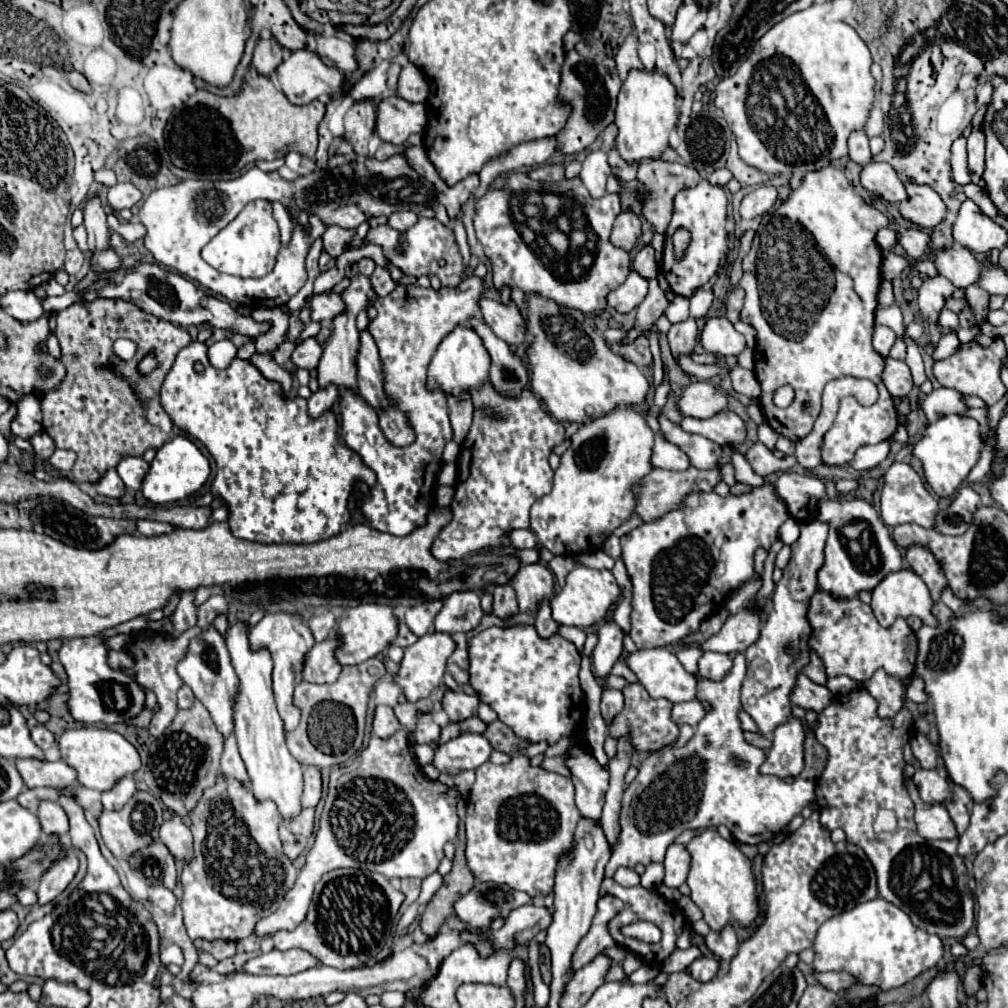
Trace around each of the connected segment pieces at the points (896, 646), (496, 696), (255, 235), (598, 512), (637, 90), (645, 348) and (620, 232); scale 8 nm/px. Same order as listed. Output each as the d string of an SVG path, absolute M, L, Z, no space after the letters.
M817 590L813 594L807 616L813 628L809 646L821 656L829 678L845 674L857 682L865 682L879 668L883 668L891 676L901 676L901 678L913 672L917 656L917 640L915 632L909 628L905 620L899 618L889 630L881 628L881 624L875 620L871 612L871 606L859 600L841 602L825 594L823 590Z
M513 626L513 628L489 628L477 634L469 644L469 684L477 690L481 702L489 704L501 722L505 722L519 738L529 742L547 740L555 744L561 736L575 736L579 724L585 718L585 696L579 684L579 662L581 656L577 648L555 634L549 640L541 640L533 626Z
M255 200L249 202L205 248L203 260L217 268L219 272L241 276L241 278L261 278L273 270L277 252L281 248L279 226L273 216L271 202Z
M615 408L611 414L597 418L589 424L583 424L579 432L571 438L571 446L567 448L567 452L561 456L561 464L555 470L553 490L533 504L531 526L527 530L513 530L509 534L511 546L517 550L545 546L553 554L567 556L579 556L603 548L605 540L613 534L613 530L633 516L635 510L633 486L635 482L639 482L639 478L645 478L653 470L651 454L653 454L653 432L647 426L645 418L637 414L633 408Z
M657 70L629 72L627 80L621 86L615 112L615 124L619 128L615 148L627 164L663 156L663 152L669 148L669 132L675 128L679 120L679 110L675 102L677 102L675 86L667 80L665 74Z
M639 336L633 344L627 344L627 346L621 346L619 352L617 352L621 358L627 358L629 362L645 368L653 362L651 358L651 352L649 352L649 340L645 336Z
M621 212L615 220L615 226L611 230L611 242L613 246L619 246L621 250L631 252L637 246L637 240L641 236L641 220L633 212Z

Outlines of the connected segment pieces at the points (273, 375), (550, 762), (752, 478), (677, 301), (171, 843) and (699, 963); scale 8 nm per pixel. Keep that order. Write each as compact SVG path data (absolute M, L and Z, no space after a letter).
M253 354L251 362L259 368L259 372L271 380L271 382L279 382L279 386L283 386L283 394L289 394L291 390L291 374L287 370L283 370L281 366L277 366L277 362L273 360L271 354Z
M555 756L555 758L545 758L543 760L543 768L545 770L551 770L551 772L557 772L557 774L563 774L563 776L571 776L571 770L567 768L567 764L565 764L565 760L567 760L569 756Z
M739 452L733 454L733 466L735 466L735 480L737 480L737 482L747 484L747 486L751 486L751 488L759 488L759 486L765 484L765 480L753 472L753 468L751 468L749 462L745 460L745 456L741 456Z
M675 296L671 300L671 304L669 304L669 308L665 310L665 314L667 314L667 318L669 318L671 324L683 322L683 318L689 318L689 300Z
M173 816L171 820L163 822L159 840L169 848L169 852L173 854L175 860L179 860L179 862L191 860L193 836L191 836L191 830L183 824L183 820L179 816Z
M701 956L699 960L695 960L689 968L691 976L699 982L709 982L711 978L715 978L717 970L719 970L719 962L715 958L707 958L707 956Z

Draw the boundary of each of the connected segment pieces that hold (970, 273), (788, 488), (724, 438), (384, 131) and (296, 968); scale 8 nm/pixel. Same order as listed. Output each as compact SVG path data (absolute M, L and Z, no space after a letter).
M955 246L955 248L941 250L935 254L935 264L939 268L939 274L951 280L955 288L965 290L967 286L973 286L979 282L981 262L967 248Z
M783 472L777 480L777 494L797 522L809 522L815 520L819 498L825 496L825 484L815 476Z
M725 410L713 418L707 418L707 420L697 420L697 418L687 416L687 418L683 418L681 428L685 432L705 436L705 438L717 442L719 446L733 446L733 448L743 444L745 436L747 436L747 428L745 428L743 420L729 410Z
M389 96L377 102L375 110L375 132L389 144L403 144L411 134L423 132L427 126L427 106L407 102L401 96Z
M297 948L287 950L287 952L271 950L269 954L259 954L259 956L251 958L243 966L243 972L247 972L247 974L281 974L281 976L289 976L289 974L309 970L313 966L319 966L319 960L313 958L305 950L297 950Z

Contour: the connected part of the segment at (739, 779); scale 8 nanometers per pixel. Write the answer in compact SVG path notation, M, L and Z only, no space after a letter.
M681 648L677 658L687 672L699 678L699 700L707 700L711 712L697 724L693 738L685 746L667 744L643 760L637 778L623 794L621 834L607 862L605 876L613 876L619 866L633 868L635 864L647 866L651 862L663 862L667 846L687 828L705 830L725 824L741 844L773 840L815 798L814 781L798 777L789 786L775 776L759 774L765 752L745 742L739 722L739 694L747 670L745 656L741 652L735 654L733 668L721 682L699 676L697 648Z

